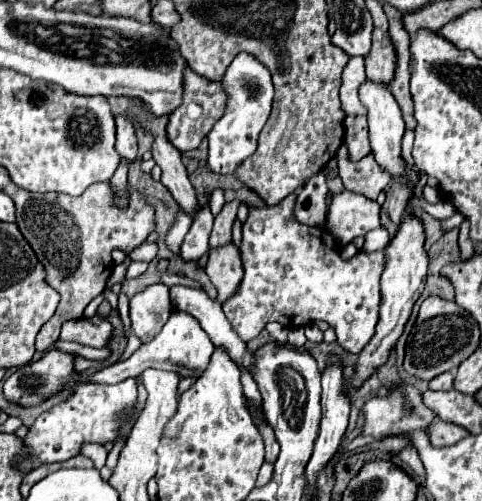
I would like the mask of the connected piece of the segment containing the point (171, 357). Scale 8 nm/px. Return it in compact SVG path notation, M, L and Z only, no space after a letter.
M173 311L167 325L161 329L161 333L149 341L147 345L141 345L127 361L107 365L99 369L93 377L89 377L87 383L119 383L129 377L141 375L145 369L163 369L163 371L173 371L179 377L201 377L209 365L209 359L213 355L213 345L207 341L207 335L203 329L199 329L199 323L189 313L183 311Z

